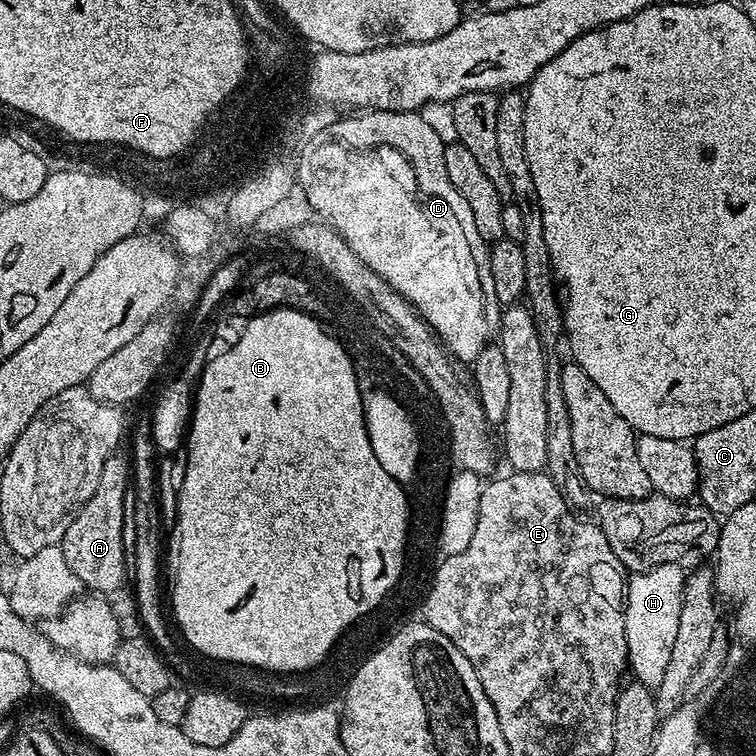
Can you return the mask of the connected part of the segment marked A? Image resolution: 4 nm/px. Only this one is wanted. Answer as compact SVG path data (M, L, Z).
M113 454L106 458L102 478L98 478L98 490L80 507L58 545L66 558L66 566L74 570L85 589L96 594L118 591L124 584L124 575L130 572L122 540L123 498L124 492L130 488L130 460L120 455Z

